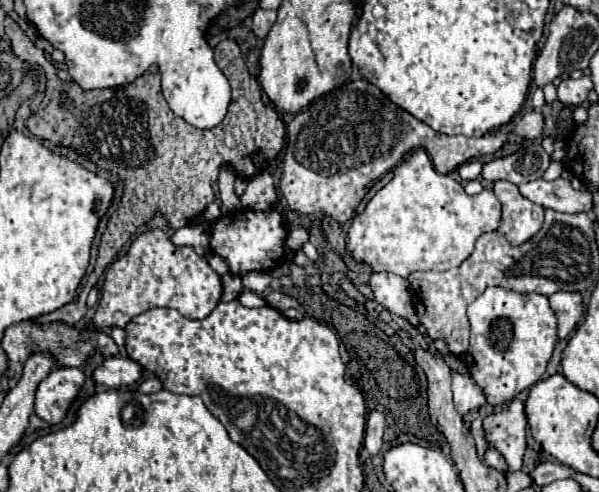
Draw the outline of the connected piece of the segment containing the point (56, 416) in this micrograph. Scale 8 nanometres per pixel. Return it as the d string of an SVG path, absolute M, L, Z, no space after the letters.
M55 367L37 387L35 413L51 425L61 423L67 415L67 409L79 395L83 383L85 373L81 369Z

